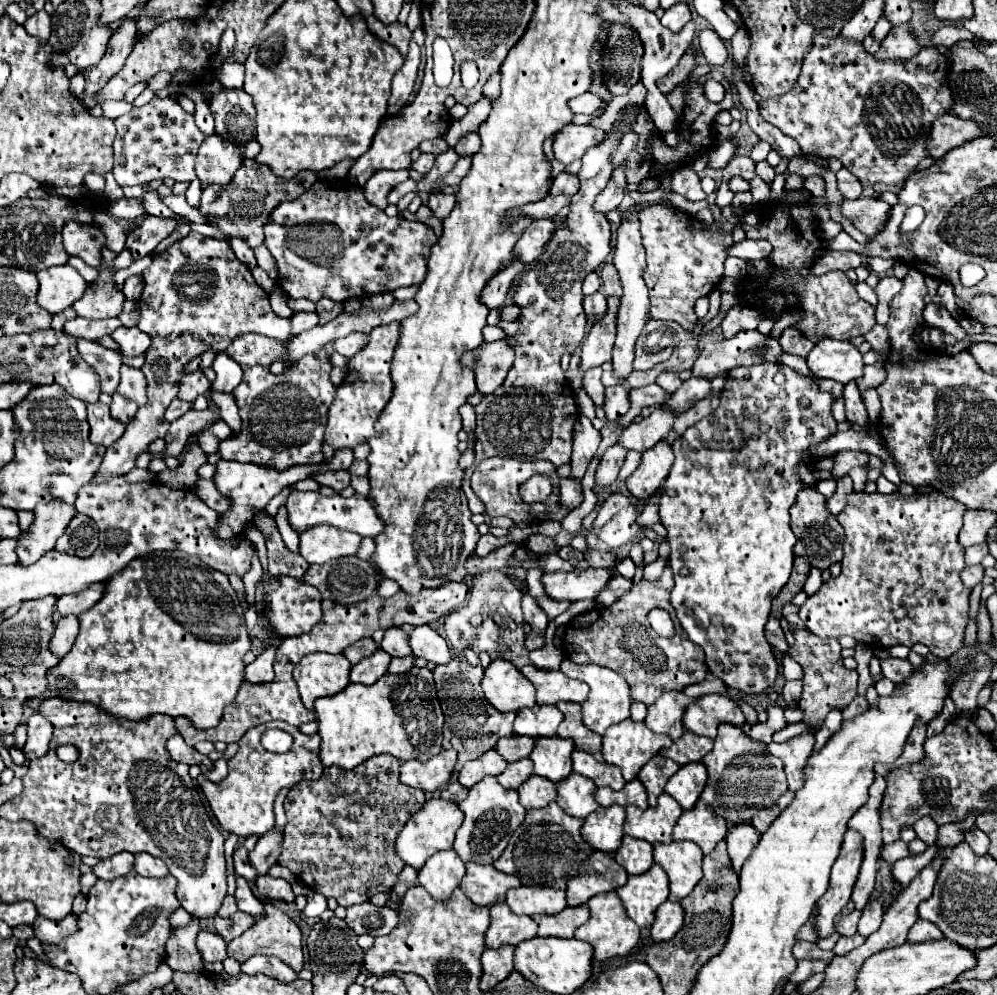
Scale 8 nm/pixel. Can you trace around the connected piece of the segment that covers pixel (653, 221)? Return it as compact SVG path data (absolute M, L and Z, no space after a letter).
M660 204L646 206L640 212L640 232L648 264L644 282L650 290L650 318L674 320L682 328L692 330L698 320L694 314L694 302L720 284L724 260L728 256L726 248L732 246L732 236L720 234L718 224L700 224L694 216Z

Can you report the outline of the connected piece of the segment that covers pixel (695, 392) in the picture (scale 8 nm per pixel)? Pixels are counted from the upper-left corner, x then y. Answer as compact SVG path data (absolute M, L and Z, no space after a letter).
M702 376L696 378L688 378L682 382L682 386L672 394L672 398L664 404L664 408L670 408L670 410L676 410L676 412L684 412L688 410L696 400L702 400L710 394L710 380L704 380Z

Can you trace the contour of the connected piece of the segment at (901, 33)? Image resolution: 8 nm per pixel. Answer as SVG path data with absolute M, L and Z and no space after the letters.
M910 22L892 26L876 52L878 60L908 60L920 52L918 38Z

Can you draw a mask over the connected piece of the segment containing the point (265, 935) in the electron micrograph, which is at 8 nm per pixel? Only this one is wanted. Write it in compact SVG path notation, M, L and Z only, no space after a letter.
M264 902L264 916L260 920L256 920L256 924L244 932L242 936L234 938L228 944L228 956L236 958L238 962L246 962L248 958L256 956L256 954L268 954L268 956L276 956L282 962L286 962L292 970L300 972L304 966L304 958L302 958L302 934L300 928L296 926L296 922L284 914L278 906L274 906L272 902Z

